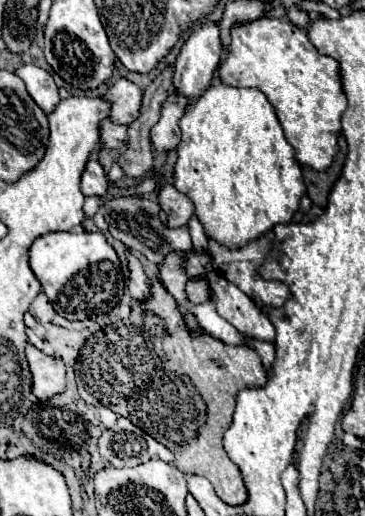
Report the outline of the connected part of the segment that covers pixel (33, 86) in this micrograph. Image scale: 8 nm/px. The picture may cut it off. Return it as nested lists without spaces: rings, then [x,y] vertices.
[[[24,64],[16,70],[16,74],[24,80],[28,94],[34,98],[34,102],[46,112],[54,112],[54,106],[58,106],[58,88],[50,76],[50,72],[34,66],[34,64]]]

